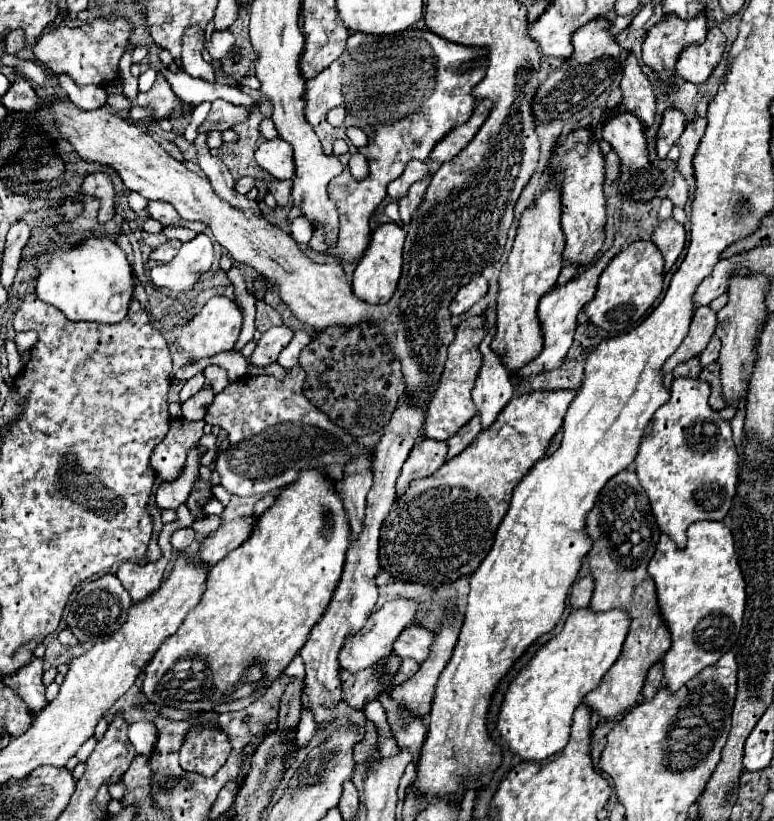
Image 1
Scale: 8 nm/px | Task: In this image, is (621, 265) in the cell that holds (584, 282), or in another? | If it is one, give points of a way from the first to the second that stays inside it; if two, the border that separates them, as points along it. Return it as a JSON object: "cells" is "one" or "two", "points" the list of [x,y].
{"cells":"two","points":[[583,310],[585,305],[594,299],[599,277],[605,270],[605,267],[628,243]]}

